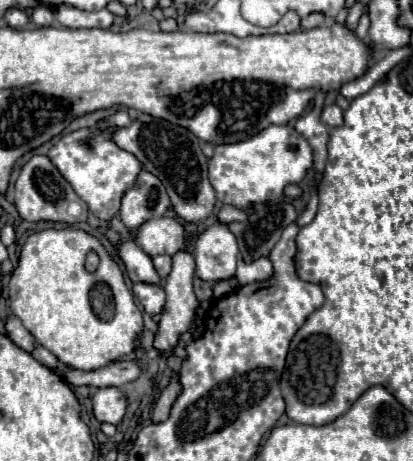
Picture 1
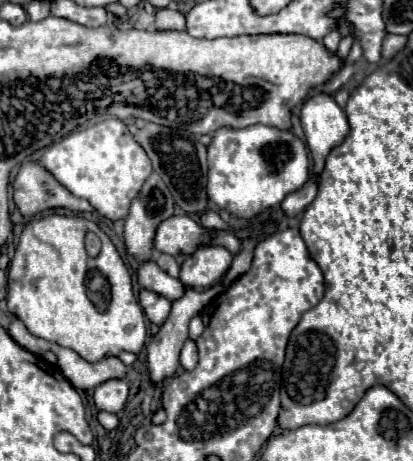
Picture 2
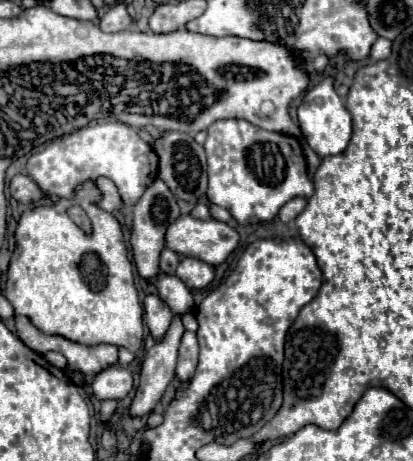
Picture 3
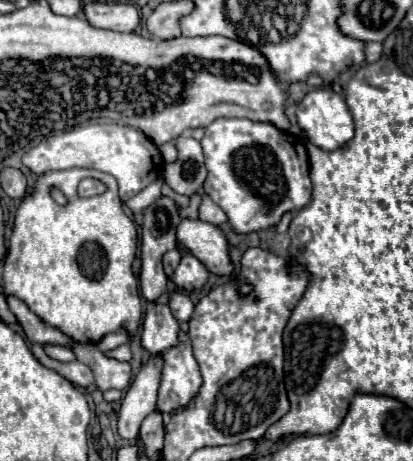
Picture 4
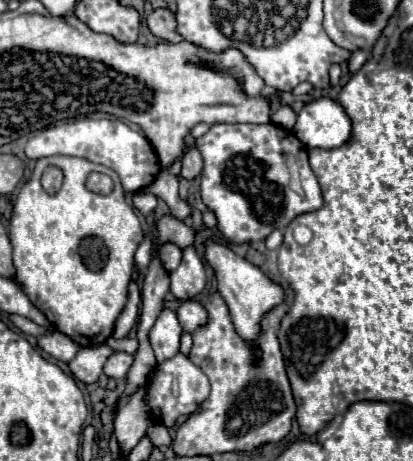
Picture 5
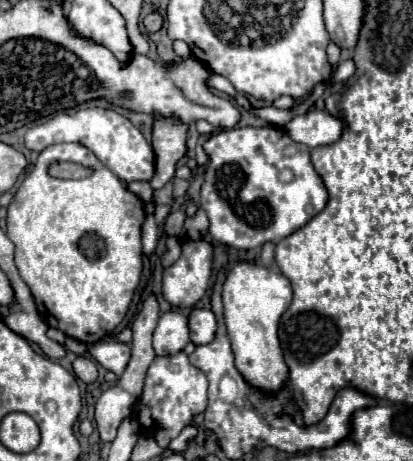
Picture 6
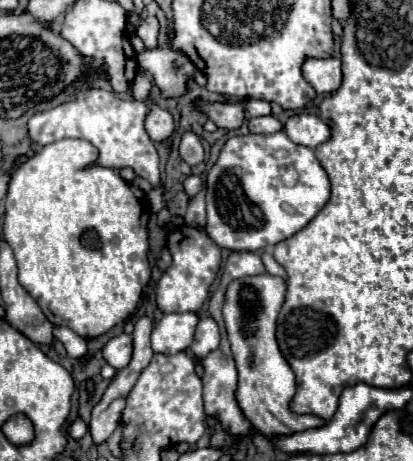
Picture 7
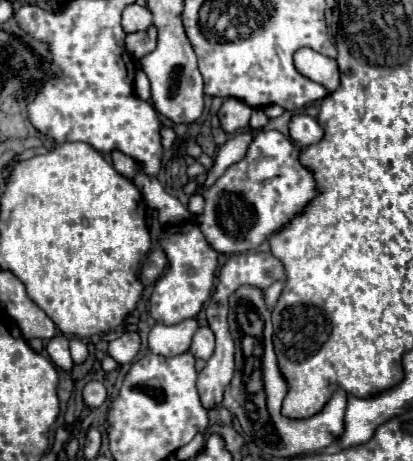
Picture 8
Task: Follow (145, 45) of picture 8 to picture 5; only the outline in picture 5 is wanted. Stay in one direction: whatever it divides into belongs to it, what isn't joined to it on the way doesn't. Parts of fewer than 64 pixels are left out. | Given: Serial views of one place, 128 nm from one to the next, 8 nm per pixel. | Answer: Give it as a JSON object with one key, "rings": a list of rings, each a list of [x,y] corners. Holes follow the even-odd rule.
{"rings":[[[158,8],[148,16],[150,32],[166,42],[180,42],[182,36],[176,32],[176,14],[168,8]]]}

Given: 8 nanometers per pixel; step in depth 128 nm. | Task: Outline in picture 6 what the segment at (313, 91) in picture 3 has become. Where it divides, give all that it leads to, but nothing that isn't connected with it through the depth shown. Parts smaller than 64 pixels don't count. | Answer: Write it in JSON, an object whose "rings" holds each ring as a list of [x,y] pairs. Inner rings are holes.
{"rings":[[[310,110],[290,120],[284,128],[292,140],[306,144],[308,148],[334,144],[344,130],[344,122],[332,116],[328,110]]]}

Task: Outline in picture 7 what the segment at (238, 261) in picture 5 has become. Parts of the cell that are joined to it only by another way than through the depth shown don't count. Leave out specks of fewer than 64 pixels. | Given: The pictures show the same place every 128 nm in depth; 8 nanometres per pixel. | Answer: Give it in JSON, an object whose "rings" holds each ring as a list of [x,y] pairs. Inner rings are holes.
{"rings":[[[258,274],[236,278],[226,290],[226,300],[222,308],[228,340],[238,370],[238,404],[246,418],[252,422],[256,434],[266,438],[302,432],[324,424],[324,420],[320,420],[318,416],[296,414],[290,410],[292,396],[296,394],[294,372],[292,368],[288,368],[288,362],[280,354],[280,348],[276,344],[276,318],[284,304],[284,292],[286,280],[280,276]]]}

